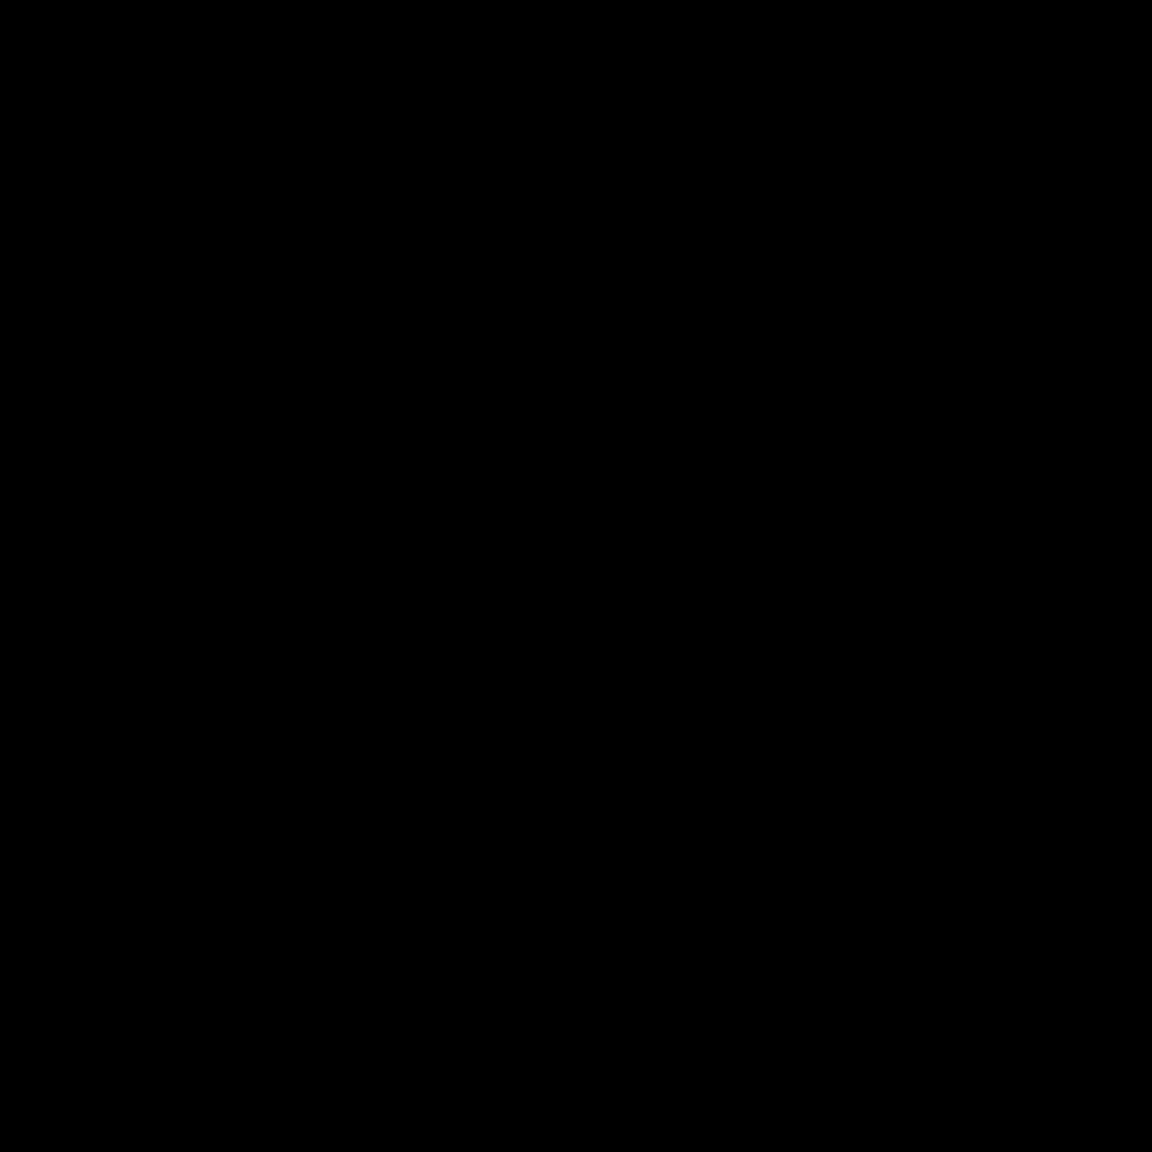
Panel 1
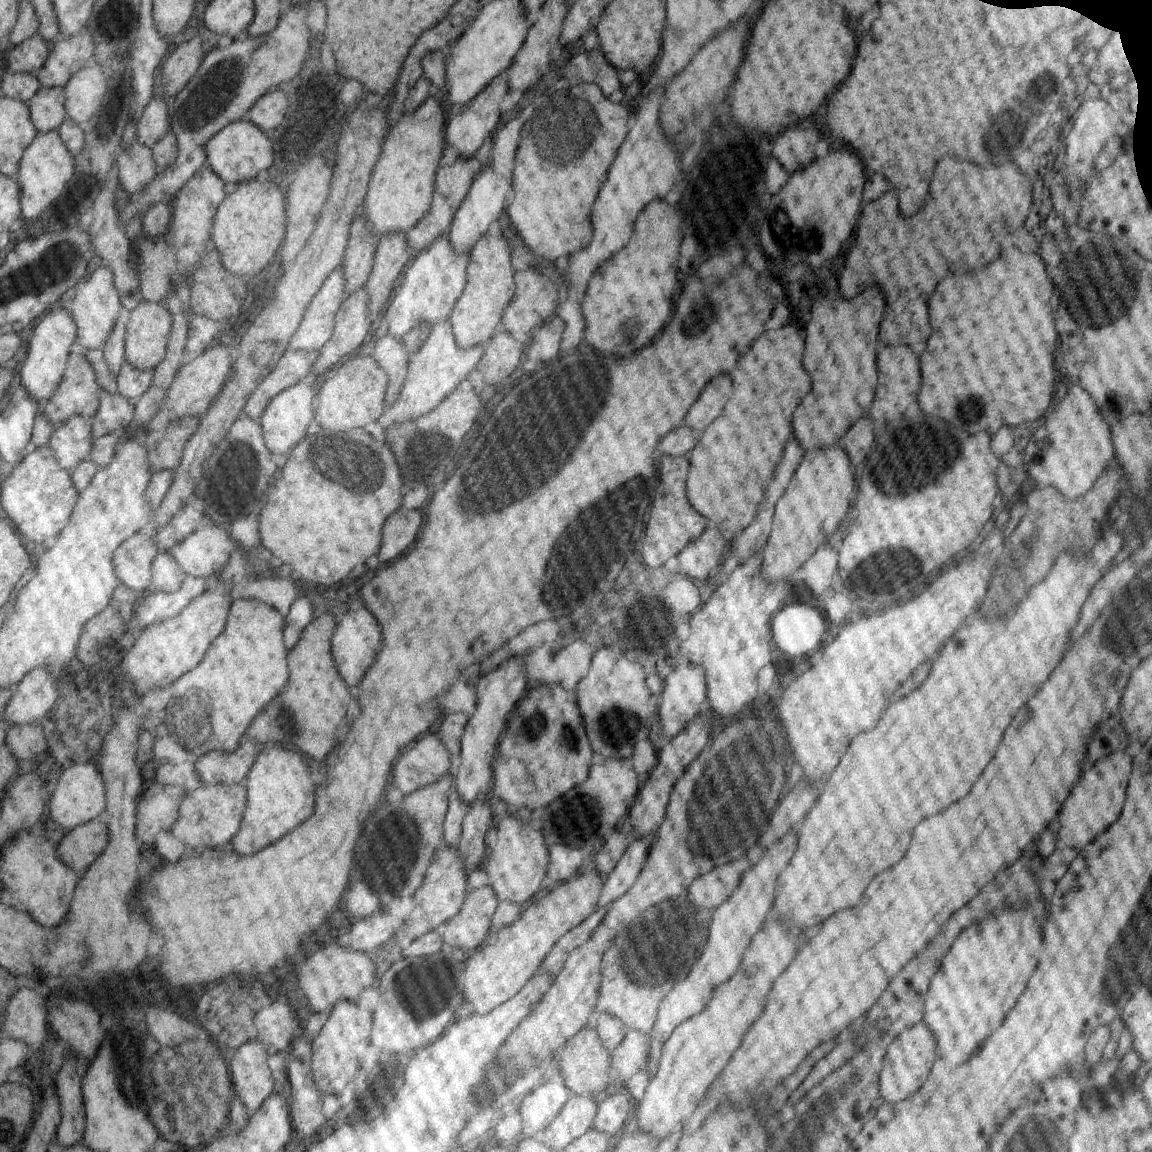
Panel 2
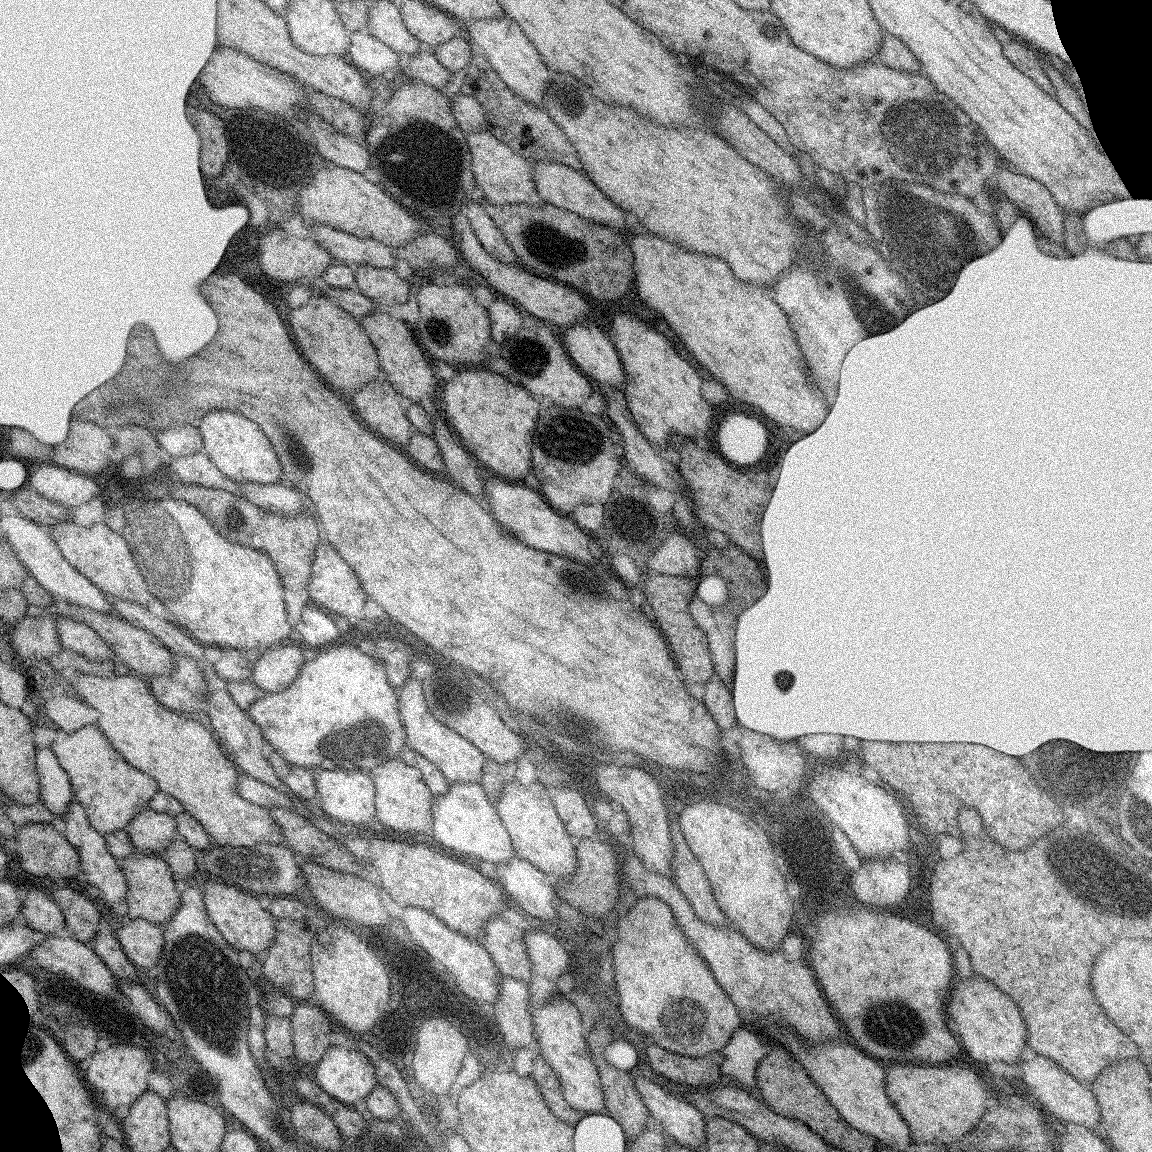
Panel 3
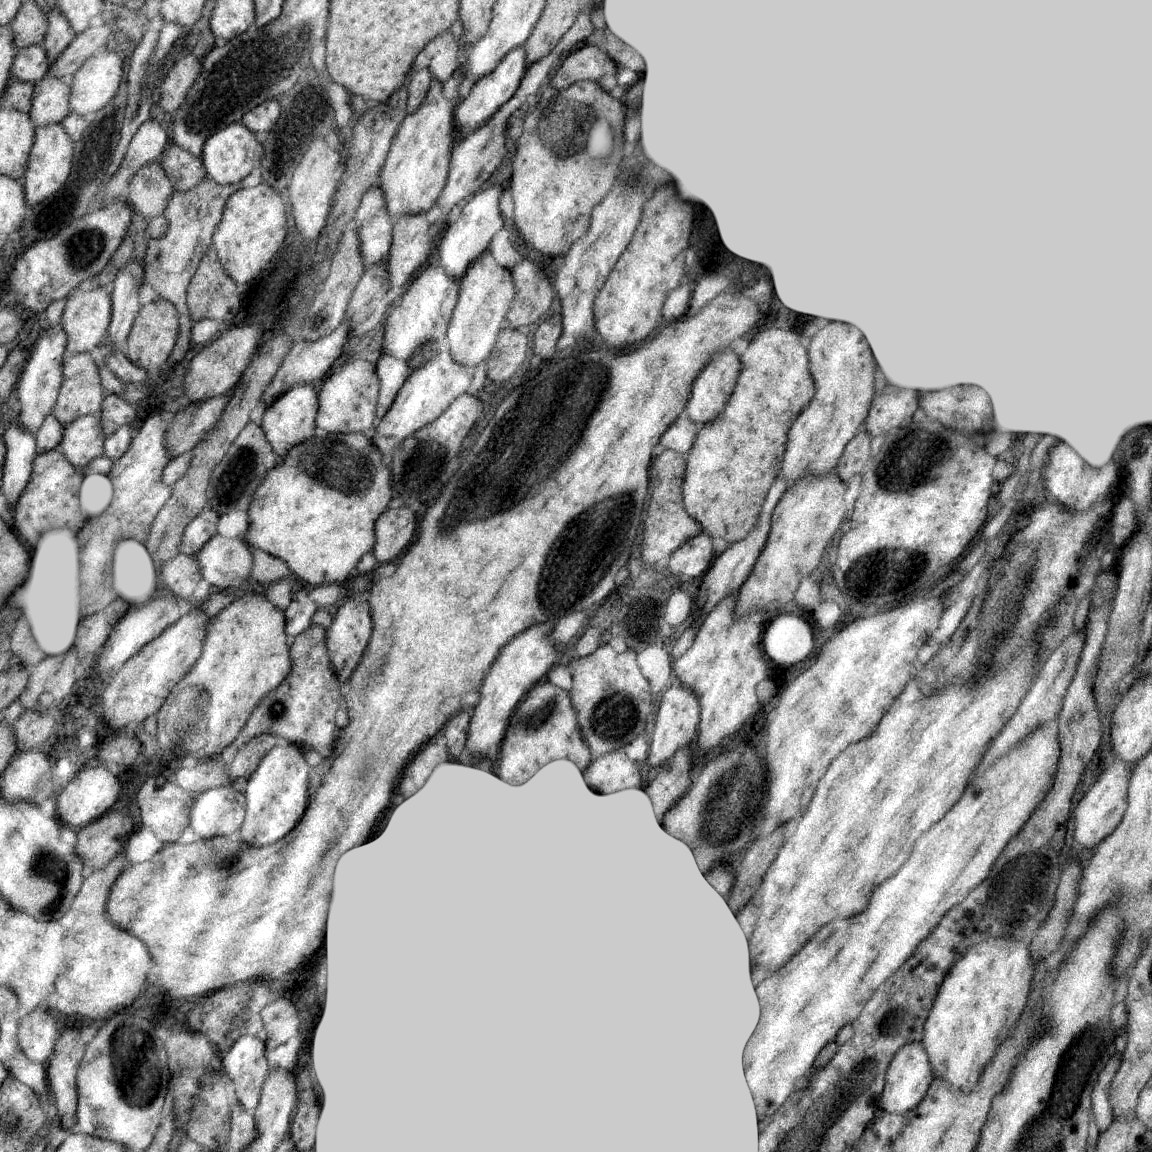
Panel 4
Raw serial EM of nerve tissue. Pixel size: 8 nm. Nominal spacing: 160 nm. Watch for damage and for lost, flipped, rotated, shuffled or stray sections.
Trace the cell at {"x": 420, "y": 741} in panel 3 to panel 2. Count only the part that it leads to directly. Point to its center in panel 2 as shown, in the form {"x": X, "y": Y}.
{"x": 434, "y": 372}

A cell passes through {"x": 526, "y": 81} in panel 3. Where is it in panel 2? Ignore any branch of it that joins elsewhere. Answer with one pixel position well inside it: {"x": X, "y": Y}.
{"x": 733, "y": 924}

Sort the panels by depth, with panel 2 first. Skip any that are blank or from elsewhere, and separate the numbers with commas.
2, 4, 3

